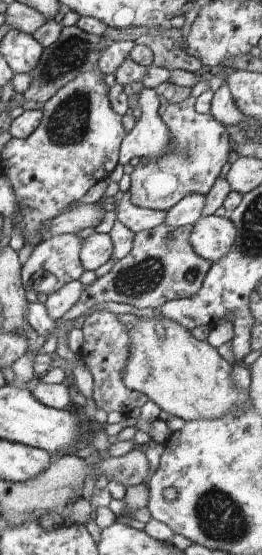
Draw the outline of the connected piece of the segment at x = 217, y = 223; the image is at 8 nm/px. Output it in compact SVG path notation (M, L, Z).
M199 217L191 230L190 243L193 250L210 264L217 263L234 248L237 230L229 217Z

